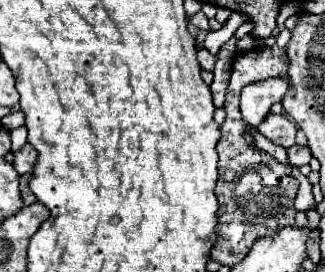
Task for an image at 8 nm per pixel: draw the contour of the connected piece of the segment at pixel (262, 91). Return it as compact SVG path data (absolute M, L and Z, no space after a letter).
M272 77L266 81L258 81L254 85L246 85L242 89L242 97L240 97L242 119L248 125L258 127L262 123L262 119L266 119L270 115L272 105L282 101L284 93L288 93L286 77Z

